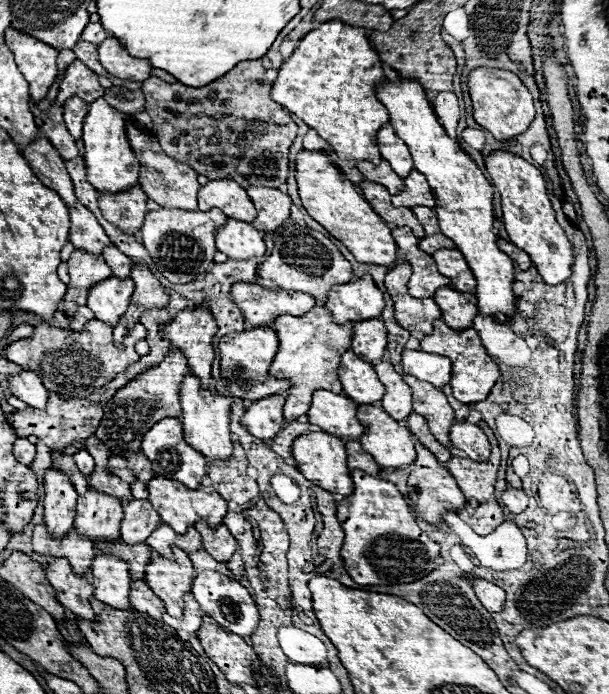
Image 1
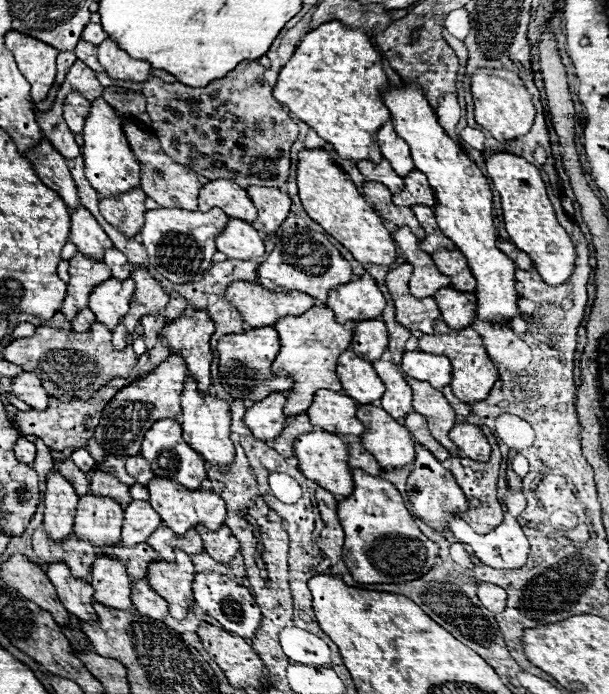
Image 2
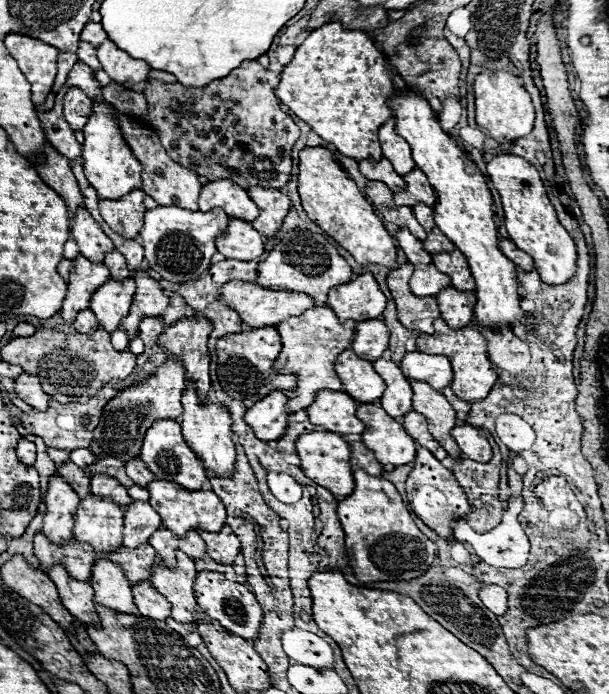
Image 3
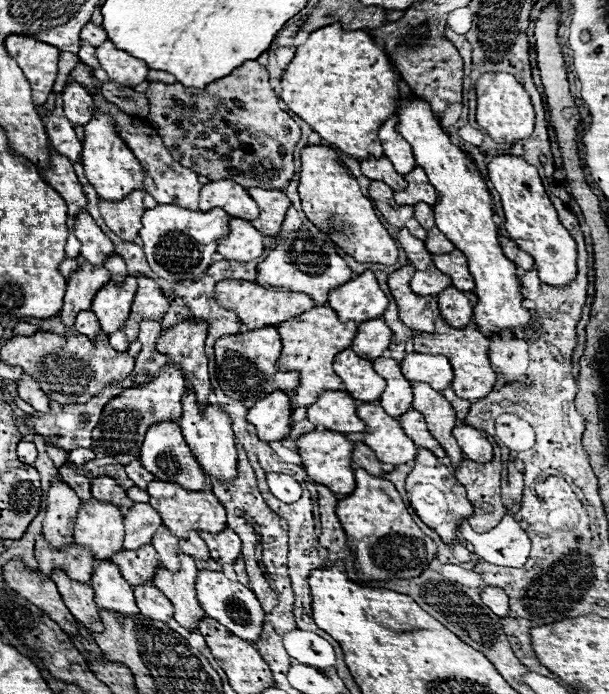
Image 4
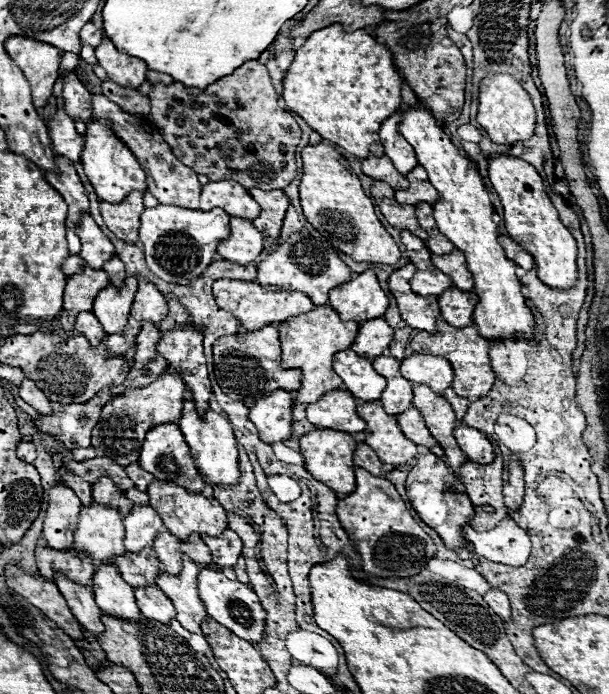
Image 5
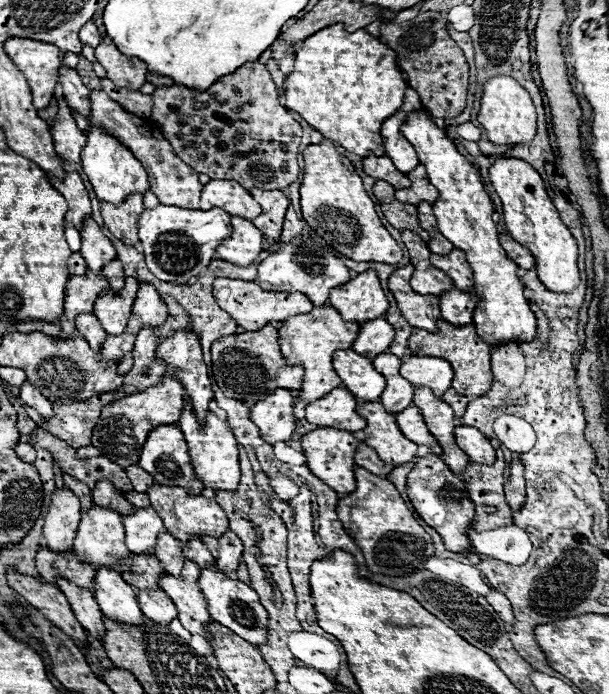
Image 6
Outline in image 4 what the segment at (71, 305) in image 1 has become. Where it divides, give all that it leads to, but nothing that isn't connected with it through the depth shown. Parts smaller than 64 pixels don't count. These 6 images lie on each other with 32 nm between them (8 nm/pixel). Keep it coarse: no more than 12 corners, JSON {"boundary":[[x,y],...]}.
{"boundary":[[78,256],[60,318],[72,328],[80,310],[110,280],[104,266]]}

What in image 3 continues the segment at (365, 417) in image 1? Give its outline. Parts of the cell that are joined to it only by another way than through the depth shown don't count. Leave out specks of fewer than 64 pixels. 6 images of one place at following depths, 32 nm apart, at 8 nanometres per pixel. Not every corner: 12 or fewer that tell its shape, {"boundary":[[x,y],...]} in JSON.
{"boundary":[[360,404],[362,442],[380,464],[414,462],[416,444],[380,406]]}

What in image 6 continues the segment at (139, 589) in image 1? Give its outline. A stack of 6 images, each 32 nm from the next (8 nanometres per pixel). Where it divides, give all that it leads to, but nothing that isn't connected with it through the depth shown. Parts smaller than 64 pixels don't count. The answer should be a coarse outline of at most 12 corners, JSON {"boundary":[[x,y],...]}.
{"boundary":[[138,590],[142,614],[168,626],[176,606],[162,590]]}

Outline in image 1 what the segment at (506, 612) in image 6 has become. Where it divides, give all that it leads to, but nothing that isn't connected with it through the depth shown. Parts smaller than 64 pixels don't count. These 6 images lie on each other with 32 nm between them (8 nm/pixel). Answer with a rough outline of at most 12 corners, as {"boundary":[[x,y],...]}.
{"boundary":[[474,578],[472,584],[478,600],[490,612],[502,610],[506,600],[504,590]]}

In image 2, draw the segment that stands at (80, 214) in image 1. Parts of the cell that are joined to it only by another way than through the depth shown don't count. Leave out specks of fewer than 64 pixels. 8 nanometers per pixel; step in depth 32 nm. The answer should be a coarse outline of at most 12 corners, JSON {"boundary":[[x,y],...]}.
{"boundary":[[82,204],[72,214],[70,240],[100,260],[112,248],[96,218]]}

